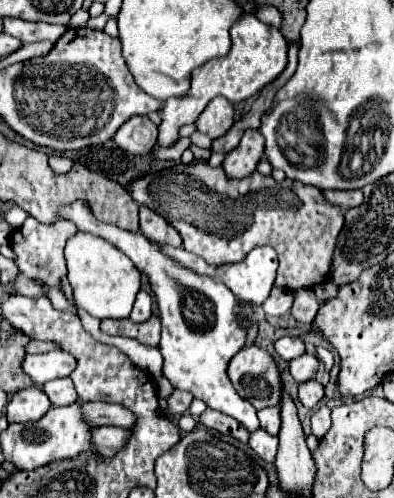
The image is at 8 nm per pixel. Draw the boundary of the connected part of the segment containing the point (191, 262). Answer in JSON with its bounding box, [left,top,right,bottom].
[158,244,278,304]

